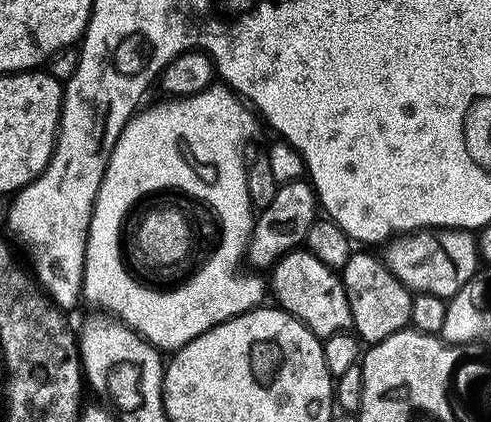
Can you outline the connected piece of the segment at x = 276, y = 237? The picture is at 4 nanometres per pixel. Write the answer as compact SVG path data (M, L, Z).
M300 179L280 184L272 204L262 208L254 218L247 241L246 262L251 263L254 270L270 270L280 257L300 248L306 242L309 226L315 223L318 215L318 195L308 180Z

